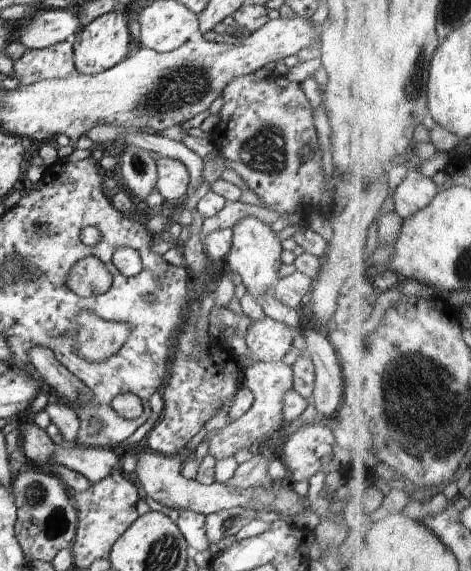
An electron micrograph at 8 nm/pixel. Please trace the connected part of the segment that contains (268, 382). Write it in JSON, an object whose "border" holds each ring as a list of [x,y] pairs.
{"border":[[[270,361],[267,363],[257,362],[244,369],[242,387],[248,388],[253,393],[253,406],[246,410],[243,418],[227,424],[225,428],[209,432],[203,439],[203,443],[209,448],[209,453],[216,459],[233,457],[237,450],[255,451],[263,442],[267,442],[273,434],[281,432],[284,423],[283,398],[288,390],[292,389],[293,372],[291,366],[281,361]]]}

